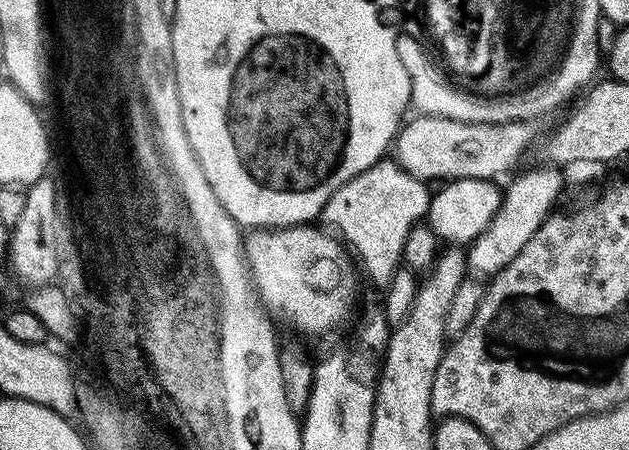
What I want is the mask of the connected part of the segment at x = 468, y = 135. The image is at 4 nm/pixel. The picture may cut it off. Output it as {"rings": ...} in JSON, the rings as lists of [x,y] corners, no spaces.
{"rings":[[[419,114],[400,127],[395,141],[395,158],[403,170],[426,182],[457,178],[491,180],[520,160],[535,138],[534,127],[536,125],[530,121],[487,125]]]}

